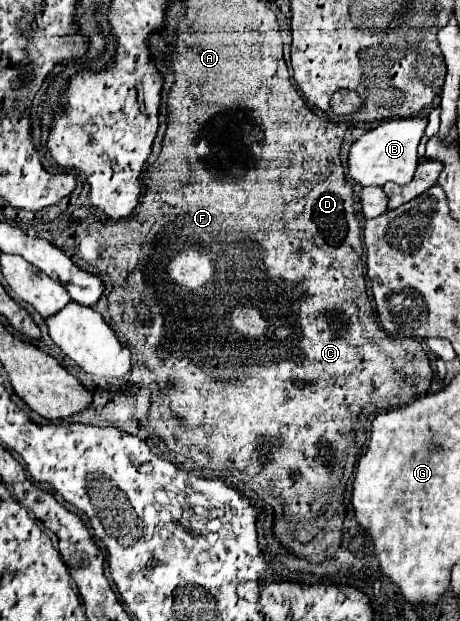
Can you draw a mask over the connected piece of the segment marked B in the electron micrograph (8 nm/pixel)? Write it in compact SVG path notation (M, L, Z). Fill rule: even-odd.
M395 118L379 124L377 128L363 134L349 148L349 178L359 182L361 186L383 186L385 182L409 184L413 172L417 168L417 146L425 132L427 118Z

